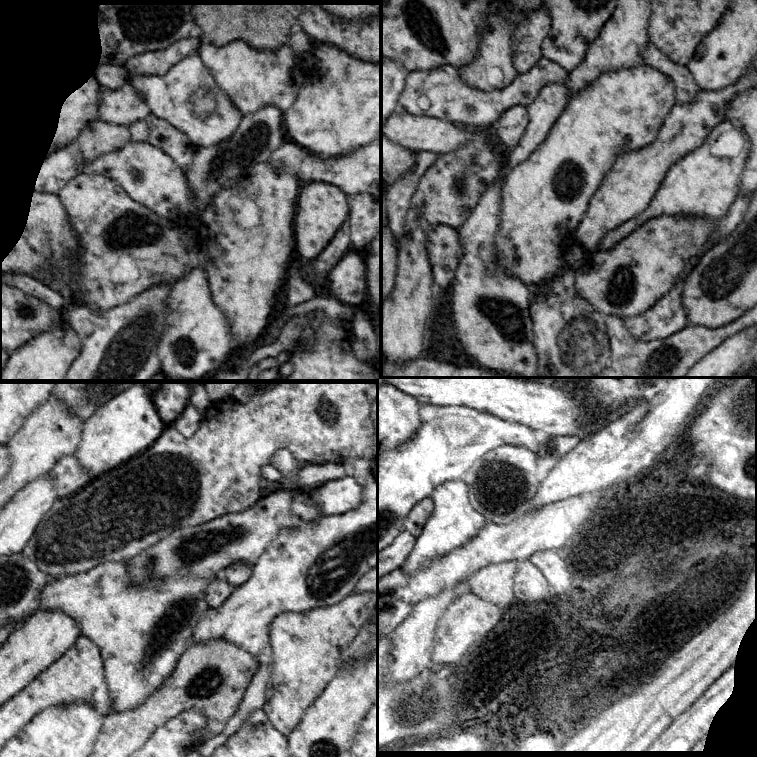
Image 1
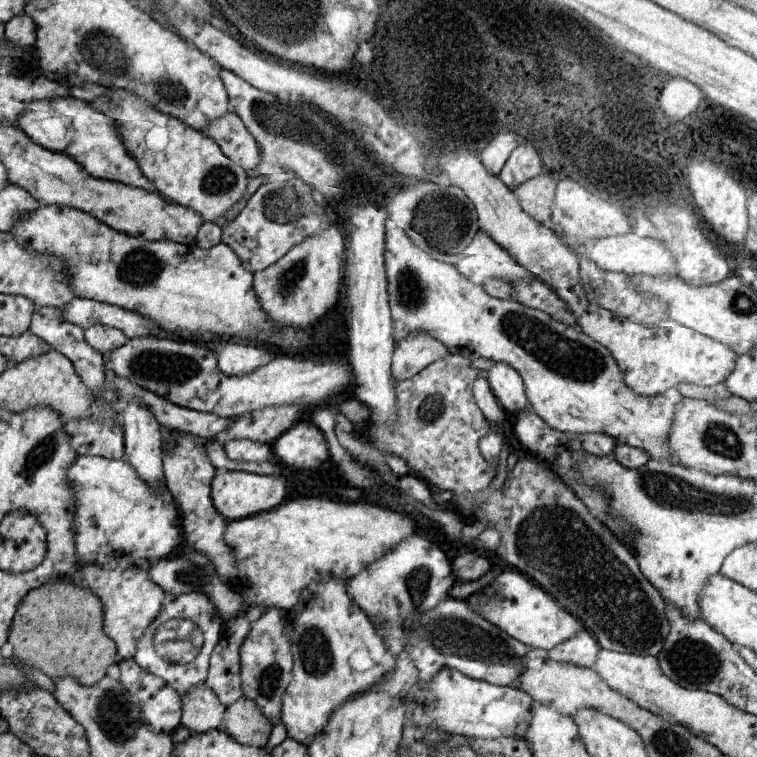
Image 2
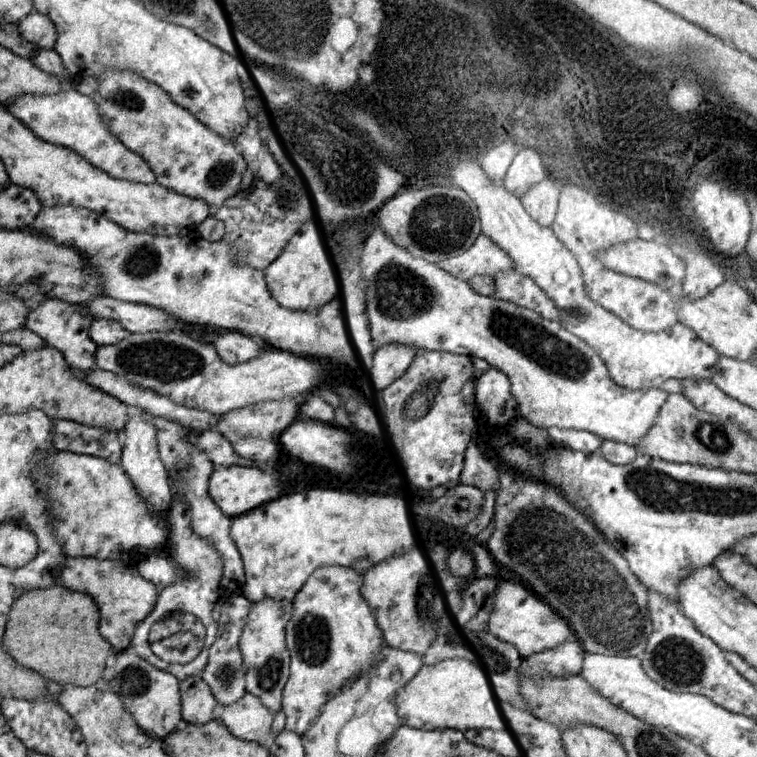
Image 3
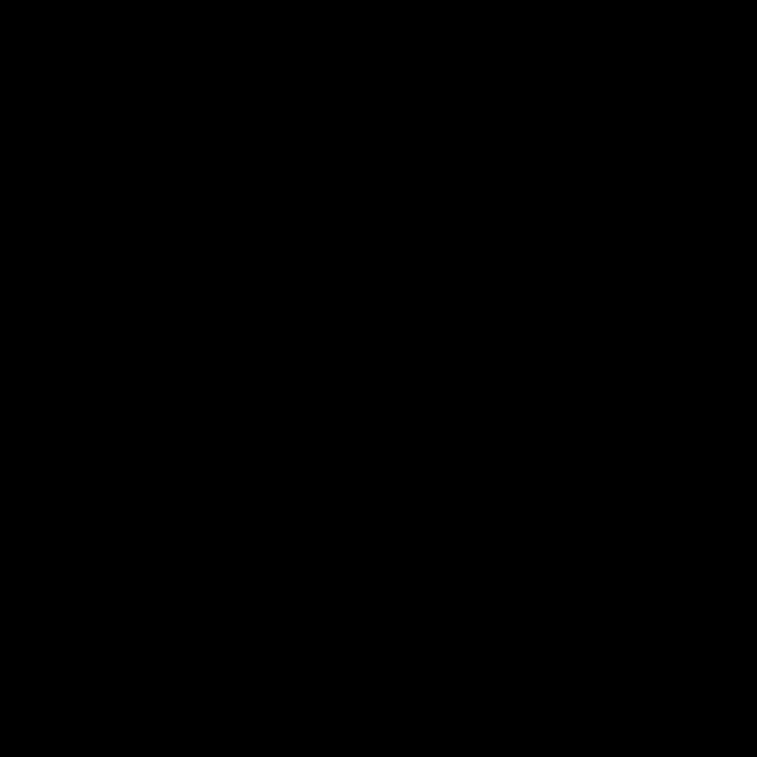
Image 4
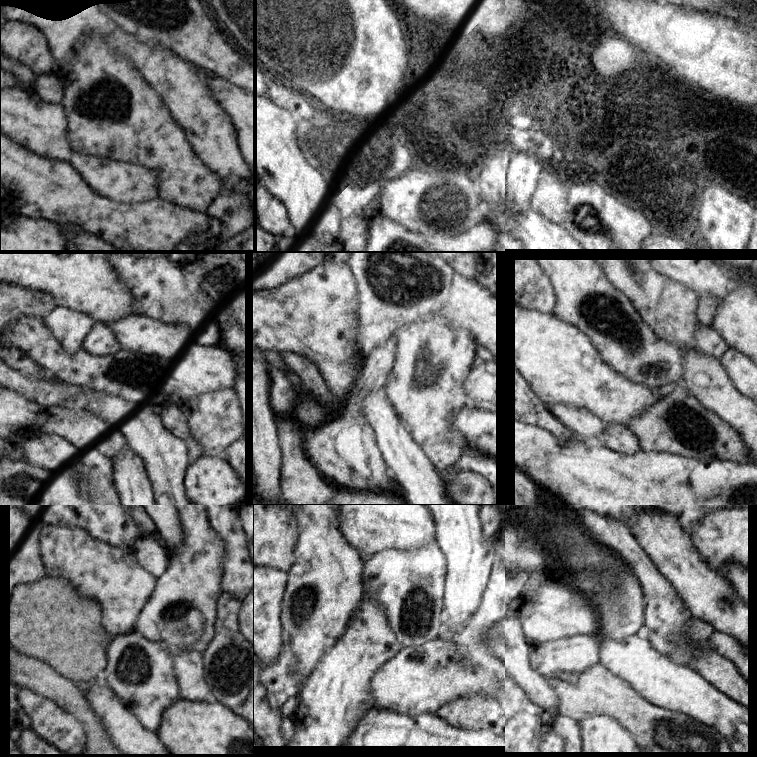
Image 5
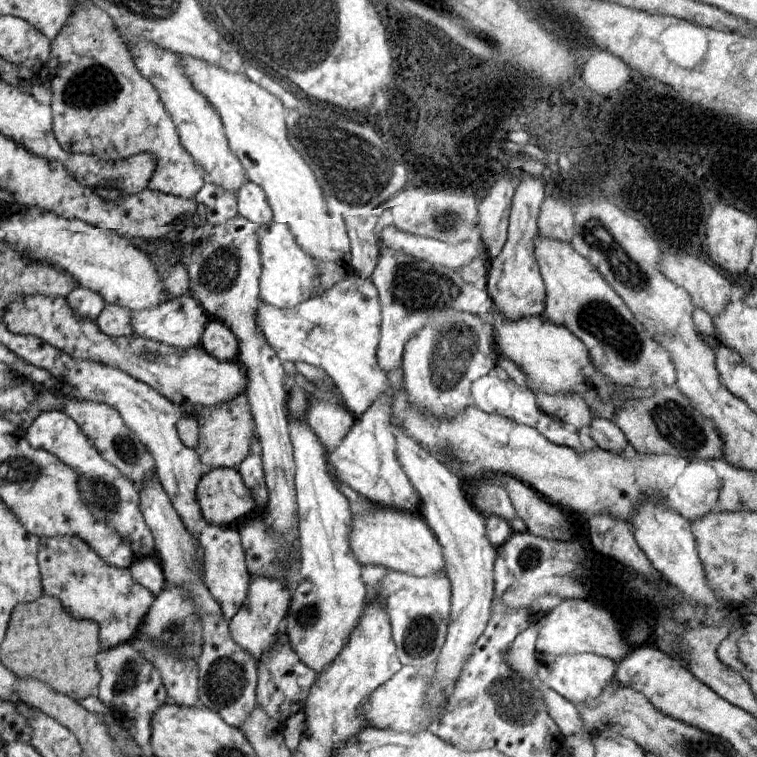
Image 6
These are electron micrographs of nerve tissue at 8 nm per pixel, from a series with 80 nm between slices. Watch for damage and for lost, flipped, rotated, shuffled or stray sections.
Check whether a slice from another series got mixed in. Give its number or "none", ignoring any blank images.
none

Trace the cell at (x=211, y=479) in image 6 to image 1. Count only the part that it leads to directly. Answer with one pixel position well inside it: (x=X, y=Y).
(x=320, y=210)

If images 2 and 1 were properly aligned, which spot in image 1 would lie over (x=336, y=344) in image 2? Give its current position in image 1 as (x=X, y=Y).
(x=433, y=342)

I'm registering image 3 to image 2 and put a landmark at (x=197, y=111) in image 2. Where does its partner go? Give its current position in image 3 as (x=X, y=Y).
(x=214, y=109)

